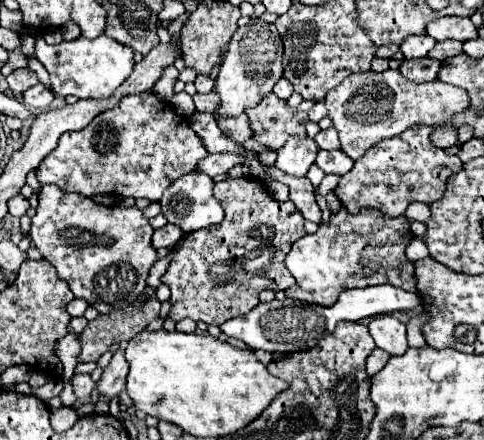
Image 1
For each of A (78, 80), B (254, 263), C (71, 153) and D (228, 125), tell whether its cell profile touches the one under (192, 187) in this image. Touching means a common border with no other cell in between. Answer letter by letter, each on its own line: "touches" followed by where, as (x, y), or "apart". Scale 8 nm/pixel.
A: apart
B: touches (214, 223)
C: touches (173, 182)
D: apart

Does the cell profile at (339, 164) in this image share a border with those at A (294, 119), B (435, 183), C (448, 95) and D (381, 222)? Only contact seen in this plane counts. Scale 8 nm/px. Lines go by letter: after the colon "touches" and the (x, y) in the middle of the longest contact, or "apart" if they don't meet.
A: apart
B: touches (349, 170)
C: touches (347, 155)
D: apart

